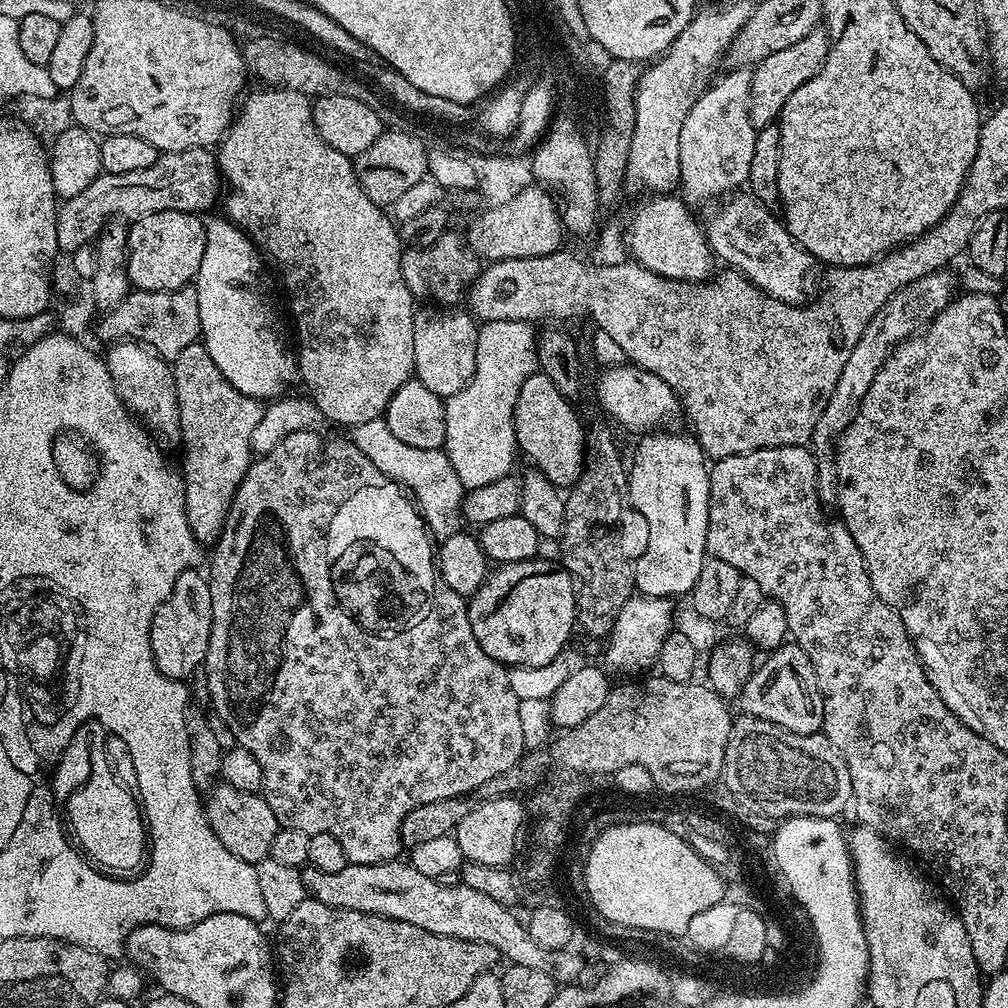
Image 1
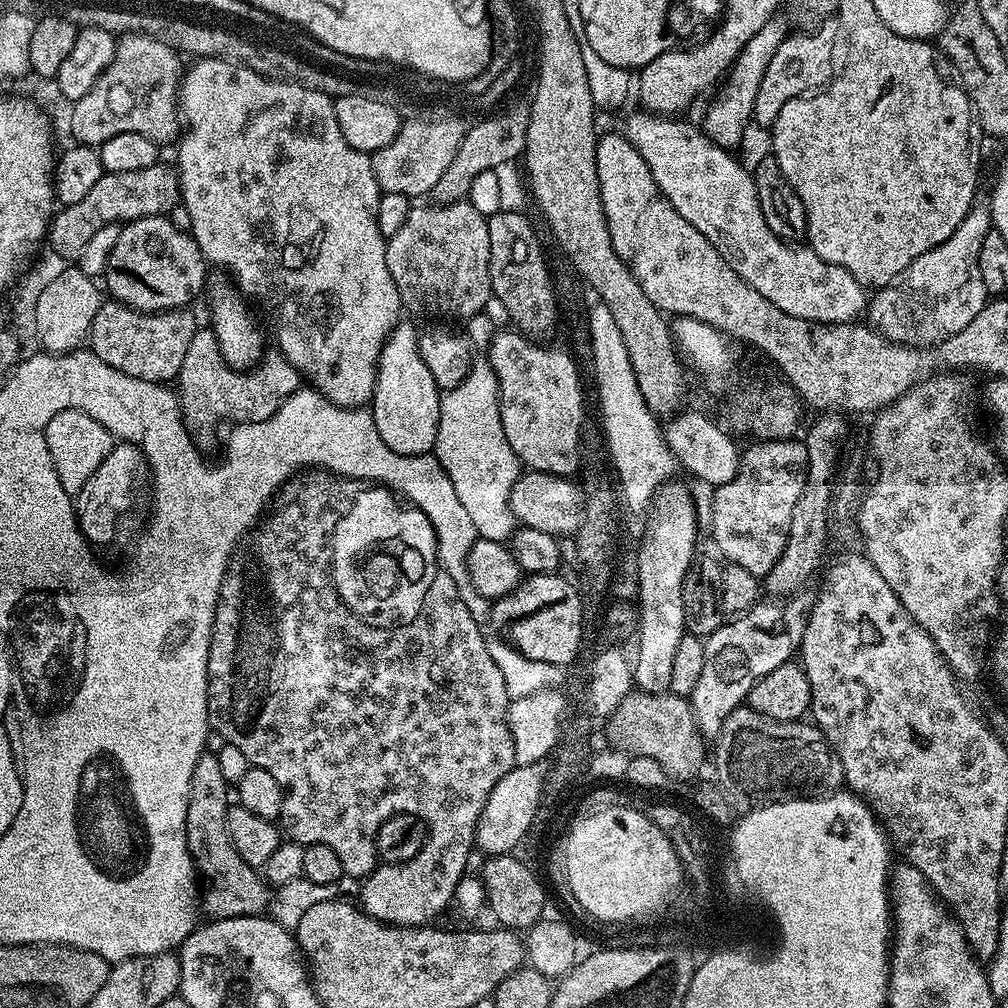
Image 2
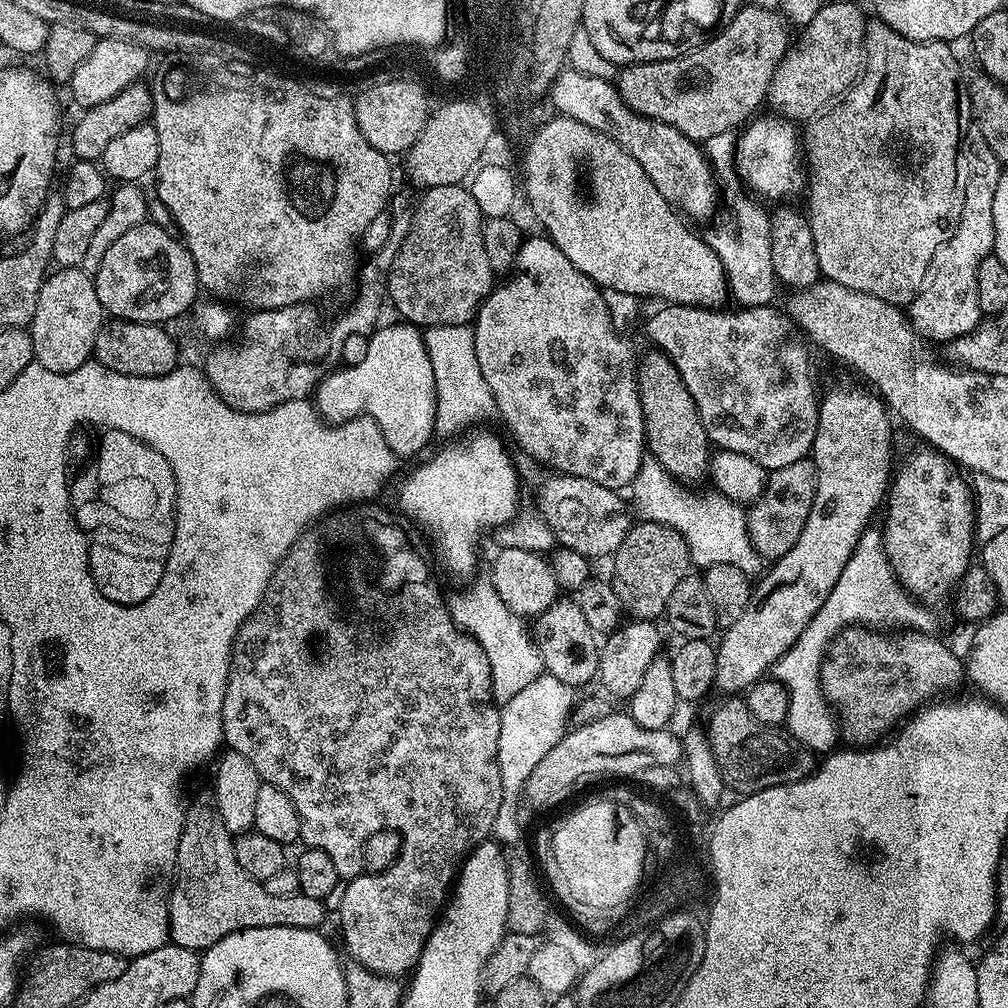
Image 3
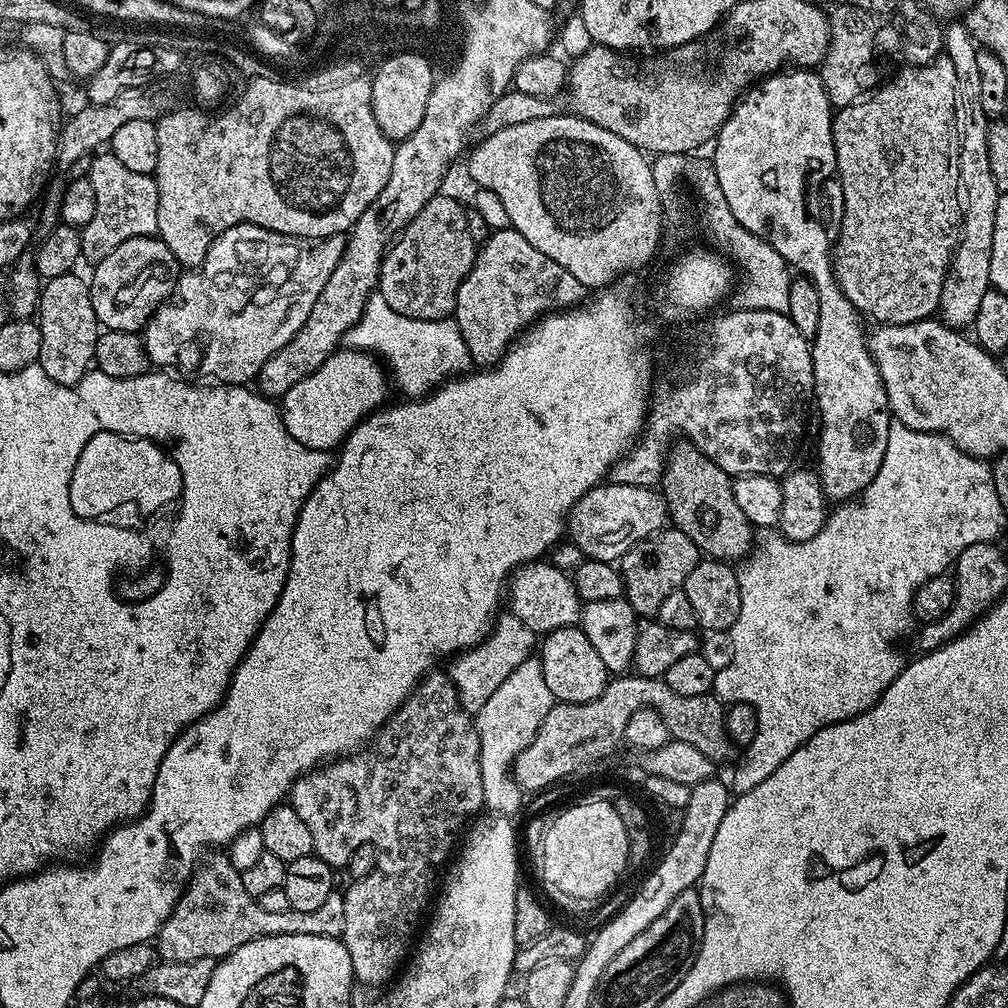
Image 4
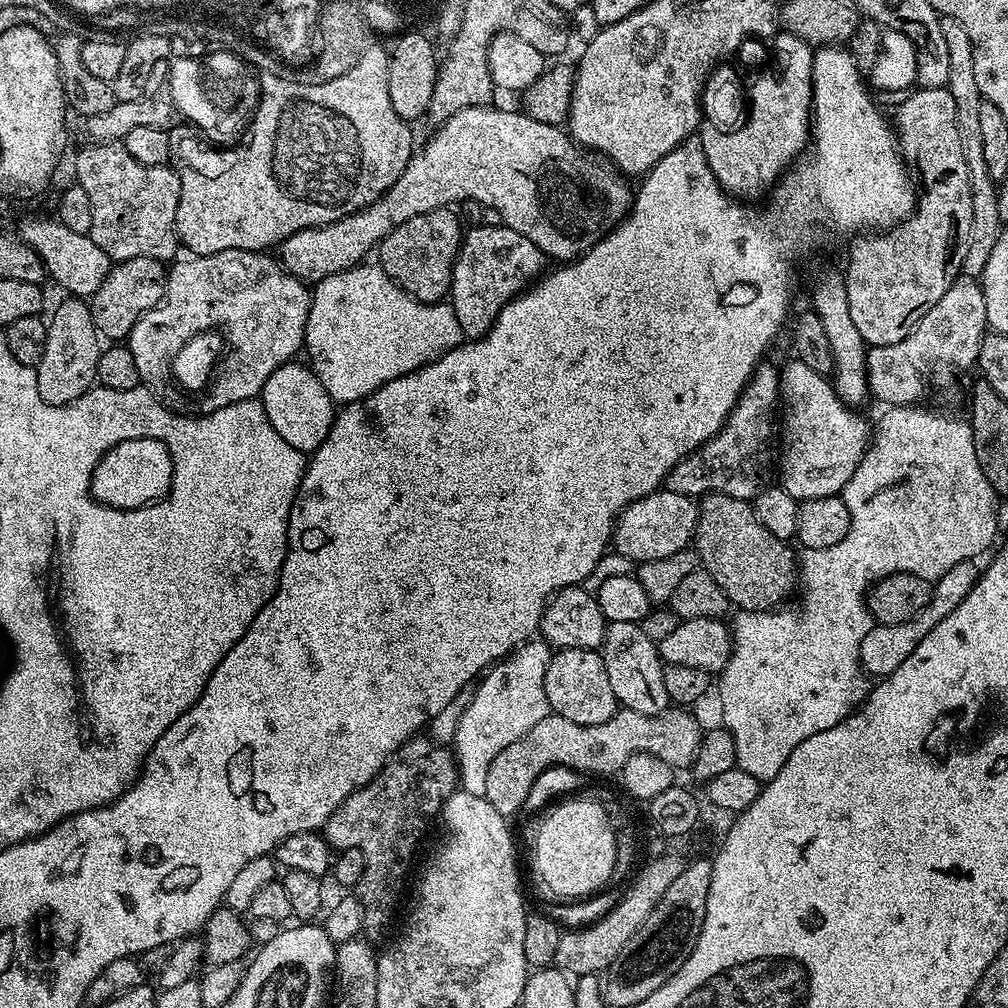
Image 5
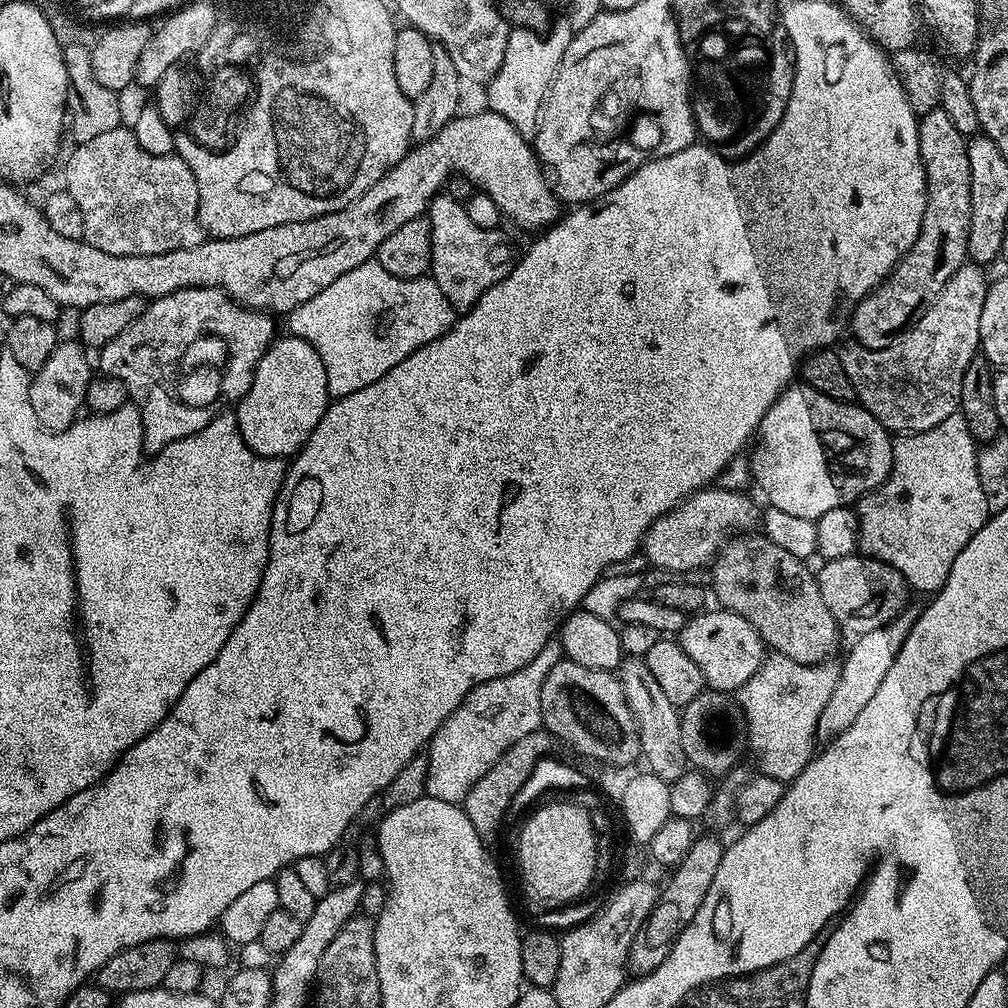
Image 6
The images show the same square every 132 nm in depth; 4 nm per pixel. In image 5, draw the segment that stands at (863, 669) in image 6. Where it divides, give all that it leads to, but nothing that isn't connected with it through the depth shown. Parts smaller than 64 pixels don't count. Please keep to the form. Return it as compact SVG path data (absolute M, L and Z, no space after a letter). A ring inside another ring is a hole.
M973 560L958 562L953 569L948 570L933 583L930 602L926 604L922 611L911 619L908 623L898 624L877 624L867 632L866 637L862 638L862 650L860 651L860 663L865 671L876 678L888 676L898 668L917 649L917 646L934 626L940 622L955 606L966 598L970 590L976 585L976 580L980 573L978 564Z

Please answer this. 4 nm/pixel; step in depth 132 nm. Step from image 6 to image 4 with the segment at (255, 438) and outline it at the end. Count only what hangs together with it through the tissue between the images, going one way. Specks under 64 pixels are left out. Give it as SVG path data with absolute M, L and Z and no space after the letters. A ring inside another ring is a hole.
M341 347L326 358L314 374L302 379L281 397L281 416L287 432L310 449L331 453L339 449L349 432L364 417L371 416L389 399L388 384L390 388L389 373L373 353Z

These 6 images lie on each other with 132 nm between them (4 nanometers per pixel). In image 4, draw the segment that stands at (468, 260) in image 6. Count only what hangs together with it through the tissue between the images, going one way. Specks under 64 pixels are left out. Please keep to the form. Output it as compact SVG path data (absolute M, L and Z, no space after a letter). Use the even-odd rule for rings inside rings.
M510 226L498 228L479 245L470 274L458 286L454 323L472 355L472 364L491 366L504 357L524 329L551 313L577 307L585 296L582 282L570 270L546 258L538 246L530 246Z

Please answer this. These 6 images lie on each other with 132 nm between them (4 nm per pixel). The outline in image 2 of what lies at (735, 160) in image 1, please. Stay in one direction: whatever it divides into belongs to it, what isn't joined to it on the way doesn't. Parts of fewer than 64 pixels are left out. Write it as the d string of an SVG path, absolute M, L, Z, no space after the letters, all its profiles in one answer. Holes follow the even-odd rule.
M777 14L772 17L750 42L738 54L738 58L732 63L726 79L723 81L724 89L716 96L716 101L708 108L704 116L702 131L720 148L735 149L735 144L744 136L748 124L753 123L752 107L754 98L758 98L758 86L762 86L762 74L766 74L766 66L770 66L770 58L778 54L778 46L790 35L790 24L783 15Z

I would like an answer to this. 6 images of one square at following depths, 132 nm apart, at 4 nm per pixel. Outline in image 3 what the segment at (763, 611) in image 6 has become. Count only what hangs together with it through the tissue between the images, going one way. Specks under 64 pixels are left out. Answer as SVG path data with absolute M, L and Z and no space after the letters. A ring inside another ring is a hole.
M659 350L651 351L639 357L636 370L647 451L651 459L657 460L681 485L696 486L692 484L708 476L709 438L702 426L698 406L672 360Z

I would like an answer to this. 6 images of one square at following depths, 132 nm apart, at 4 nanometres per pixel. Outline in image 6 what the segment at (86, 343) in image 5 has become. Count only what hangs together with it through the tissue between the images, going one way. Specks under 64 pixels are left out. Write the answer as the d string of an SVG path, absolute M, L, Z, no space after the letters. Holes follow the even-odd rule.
M75 339L57 343L56 349L46 358L46 366L42 366L31 377L28 389L30 390L30 406L34 406L34 414L40 427L49 432L61 432L71 424L76 423L79 408L85 407L84 395L88 383L94 379L94 368L88 365L89 353L83 344Z

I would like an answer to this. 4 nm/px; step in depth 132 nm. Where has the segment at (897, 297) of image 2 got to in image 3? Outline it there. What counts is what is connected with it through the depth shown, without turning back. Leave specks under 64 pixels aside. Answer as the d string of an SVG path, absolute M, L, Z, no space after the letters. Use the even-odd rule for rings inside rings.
M975 126L965 127L960 137L958 161L964 190L962 214L952 236L934 254L923 284L906 308L912 329L929 342L956 340L970 334L982 322L978 306L978 266L994 252L994 189L1001 171L1000 160L994 158L990 146L986 146L982 130Z

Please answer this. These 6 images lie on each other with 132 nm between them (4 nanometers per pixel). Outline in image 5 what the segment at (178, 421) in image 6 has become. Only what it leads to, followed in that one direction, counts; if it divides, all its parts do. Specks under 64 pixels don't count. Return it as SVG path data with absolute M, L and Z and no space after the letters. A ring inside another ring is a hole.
M231 248L212 255L190 256L187 257L188 260L177 259L167 269L163 300L154 305L149 312L142 314L138 322L134 322L126 338L126 346L134 356L134 366L138 366L141 381L173 412L207 414L222 406L230 406L243 400L255 400L261 395L270 374L289 363L295 357L292 355L304 348L306 318L312 305L309 285L285 271L273 255L272 257L268 255L270 254L263 251L252 252L244 248ZM194 330L202 338L212 338L214 352L220 352L220 356L226 358L224 374L218 374L218 382L206 406L192 406L190 397L178 394L182 386L174 382L174 366L186 366L186 360L180 360L180 352L182 350L186 352L186 338ZM154 438L118 442L100 457L92 474L92 497L111 508L144 508L164 499L172 482L172 459L166 445Z

